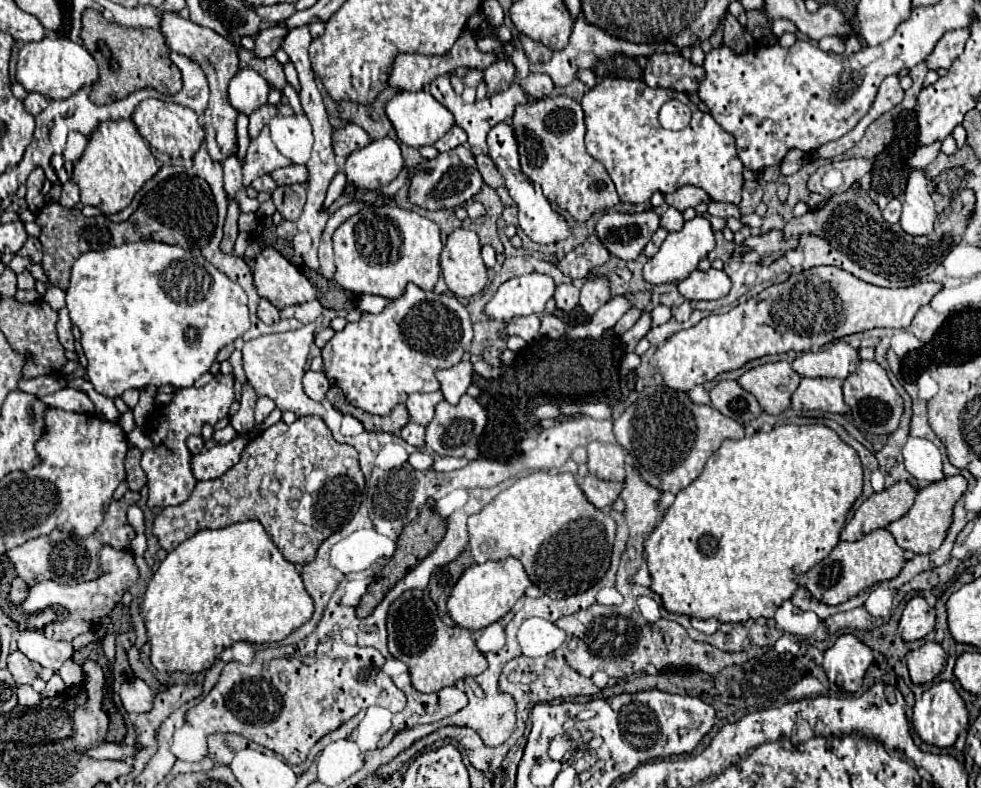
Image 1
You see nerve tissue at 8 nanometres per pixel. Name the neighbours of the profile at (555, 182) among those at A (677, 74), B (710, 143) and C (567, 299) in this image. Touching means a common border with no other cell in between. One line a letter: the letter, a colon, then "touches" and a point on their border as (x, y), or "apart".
A: apart
B: touches (595, 158)
C: apart

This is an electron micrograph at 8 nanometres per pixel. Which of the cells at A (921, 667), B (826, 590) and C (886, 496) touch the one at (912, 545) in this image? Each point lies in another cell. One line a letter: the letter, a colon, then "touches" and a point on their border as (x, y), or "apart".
A: apart
B: touches (895, 540)
C: touches (906, 512)

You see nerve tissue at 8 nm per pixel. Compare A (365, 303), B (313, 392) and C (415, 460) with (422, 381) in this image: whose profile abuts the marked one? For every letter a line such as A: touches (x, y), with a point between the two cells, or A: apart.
A: touches (376, 313)
B: touches (327, 379)
C: apart

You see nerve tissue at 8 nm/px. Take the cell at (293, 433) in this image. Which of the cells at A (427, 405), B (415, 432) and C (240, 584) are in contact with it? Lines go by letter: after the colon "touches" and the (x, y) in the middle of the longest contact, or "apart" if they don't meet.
A: apart
B: apart
C: touches (240, 522)

